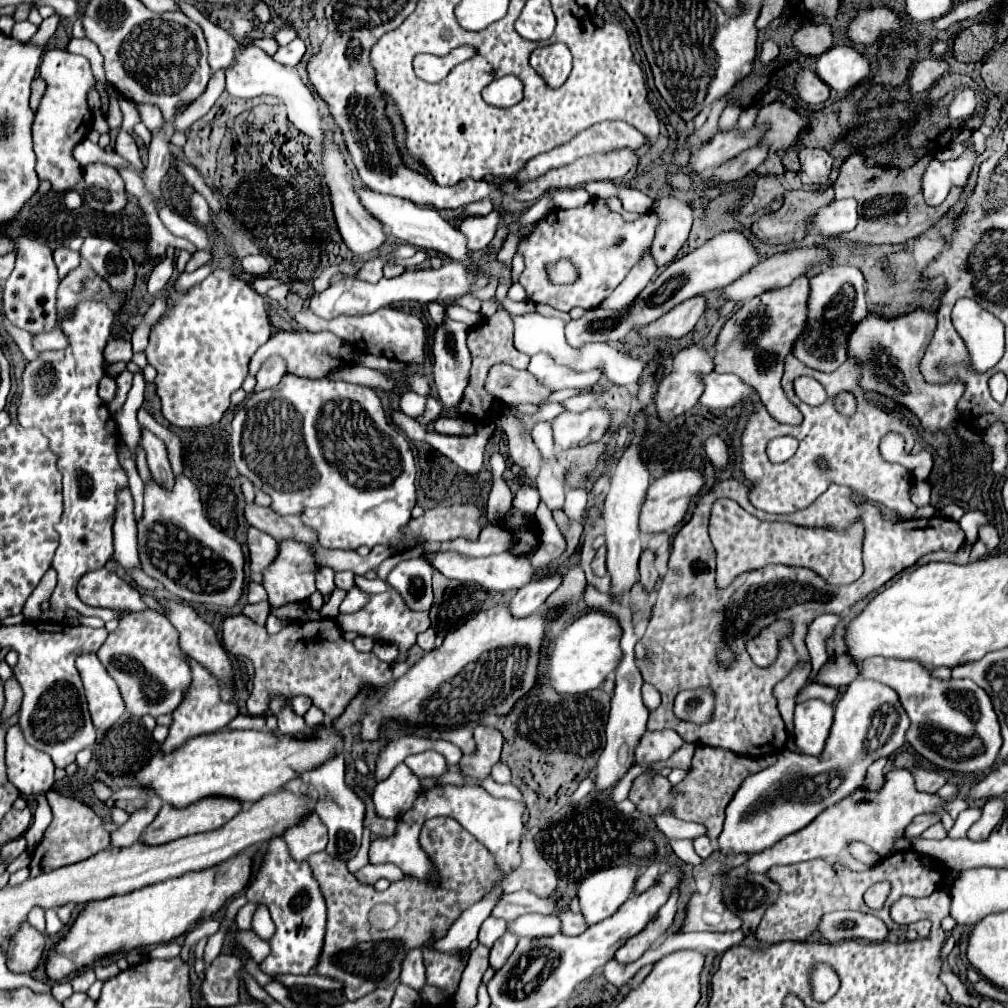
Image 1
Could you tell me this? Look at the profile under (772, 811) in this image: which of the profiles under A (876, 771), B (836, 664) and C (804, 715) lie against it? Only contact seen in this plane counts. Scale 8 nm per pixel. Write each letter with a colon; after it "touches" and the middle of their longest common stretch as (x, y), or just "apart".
A: touches (870, 765)
B: touches (851, 680)
C: touches (826, 739)

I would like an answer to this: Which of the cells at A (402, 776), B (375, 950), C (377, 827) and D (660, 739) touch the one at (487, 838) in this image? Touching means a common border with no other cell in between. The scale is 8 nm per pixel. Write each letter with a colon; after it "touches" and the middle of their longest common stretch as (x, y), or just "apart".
A: touches (411, 806)
B: touches (472, 836)
C: touches (392, 833)
D: apart

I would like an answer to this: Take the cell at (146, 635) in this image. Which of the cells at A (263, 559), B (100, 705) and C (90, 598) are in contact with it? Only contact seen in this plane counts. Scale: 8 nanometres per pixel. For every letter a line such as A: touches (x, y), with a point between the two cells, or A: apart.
A: apart
B: touches (114, 680)
C: touches (136, 612)

